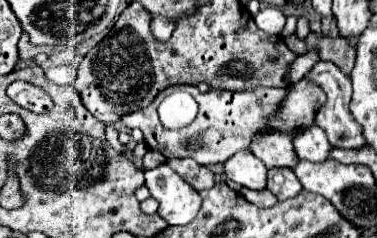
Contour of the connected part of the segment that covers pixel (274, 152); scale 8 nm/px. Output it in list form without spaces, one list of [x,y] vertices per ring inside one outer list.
[[[276,129],[256,133],[256,137],[252,139],[252,145],[250,145],[250,151],[266,167],[290,167],[292,169],[298,163],[290,137]]]

